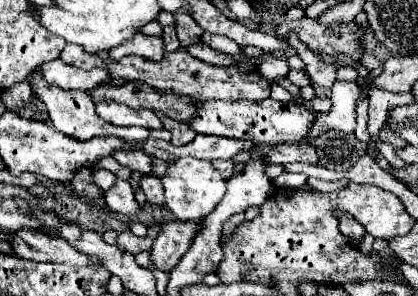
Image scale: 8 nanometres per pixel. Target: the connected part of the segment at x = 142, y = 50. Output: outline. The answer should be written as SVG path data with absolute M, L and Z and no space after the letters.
M138 32L130 42L122 42L120 46L110 50L112 60L122 60L124 56L130 56L130 54L136 54L148 60L160 60L164 56L164 40L162 36L142 36Z

